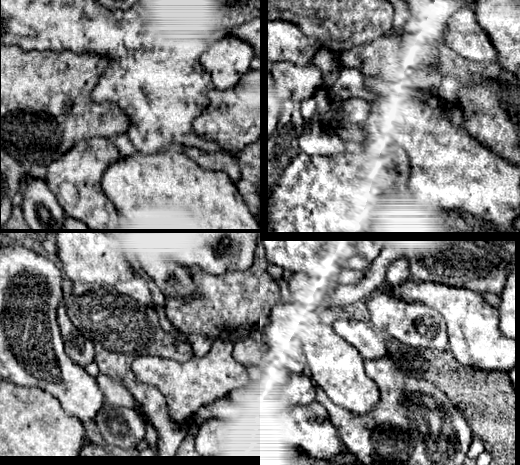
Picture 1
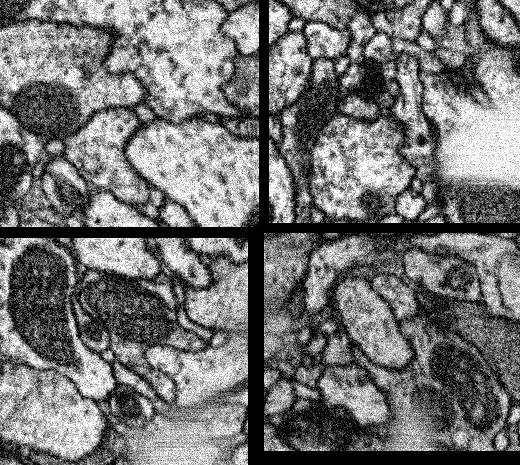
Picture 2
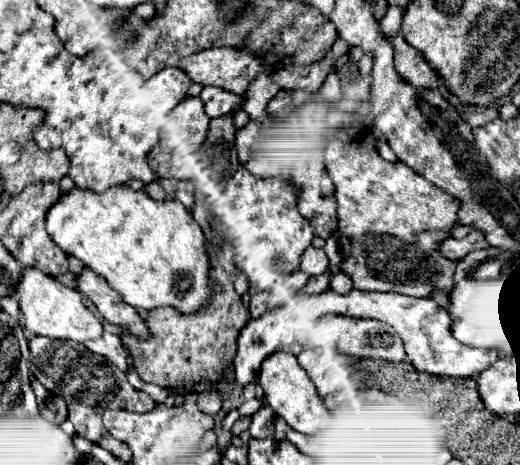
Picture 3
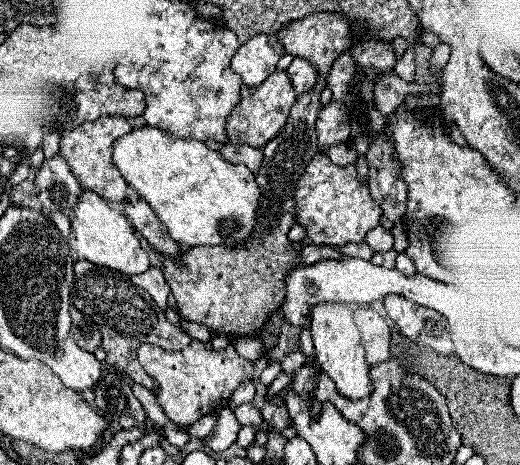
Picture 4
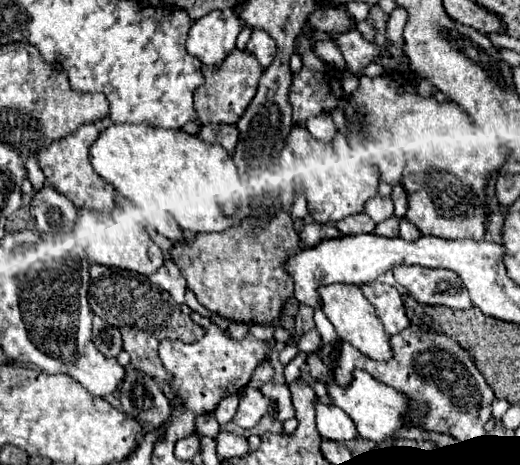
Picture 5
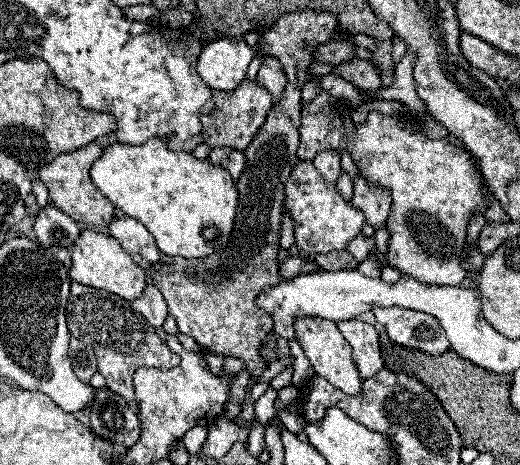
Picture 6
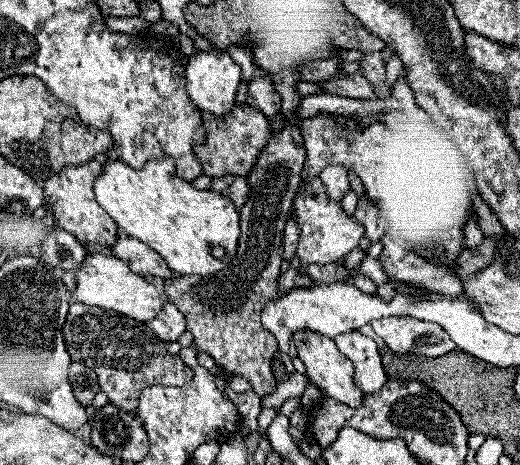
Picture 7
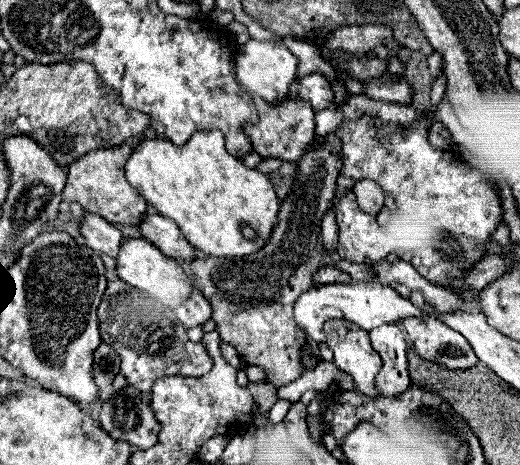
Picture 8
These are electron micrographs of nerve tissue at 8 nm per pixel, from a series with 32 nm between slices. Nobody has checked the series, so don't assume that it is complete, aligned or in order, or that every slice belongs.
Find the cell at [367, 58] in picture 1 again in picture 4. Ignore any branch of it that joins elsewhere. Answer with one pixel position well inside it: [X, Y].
[370, 54]

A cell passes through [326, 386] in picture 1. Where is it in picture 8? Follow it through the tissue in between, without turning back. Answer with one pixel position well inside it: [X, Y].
[353, 352]

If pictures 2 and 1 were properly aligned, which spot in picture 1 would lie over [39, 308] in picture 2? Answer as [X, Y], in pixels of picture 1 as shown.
[26, 324]

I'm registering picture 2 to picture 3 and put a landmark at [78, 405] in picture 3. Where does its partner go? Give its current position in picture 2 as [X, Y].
[122, 338]

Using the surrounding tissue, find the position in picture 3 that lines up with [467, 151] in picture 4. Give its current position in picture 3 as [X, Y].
[398, 166]

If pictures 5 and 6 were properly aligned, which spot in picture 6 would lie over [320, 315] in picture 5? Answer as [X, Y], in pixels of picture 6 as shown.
[297, 349]

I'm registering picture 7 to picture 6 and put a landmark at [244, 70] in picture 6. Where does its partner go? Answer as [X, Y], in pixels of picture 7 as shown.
[235, 88]

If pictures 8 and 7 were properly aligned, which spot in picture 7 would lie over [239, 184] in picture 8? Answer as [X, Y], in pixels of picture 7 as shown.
[197, 206]

